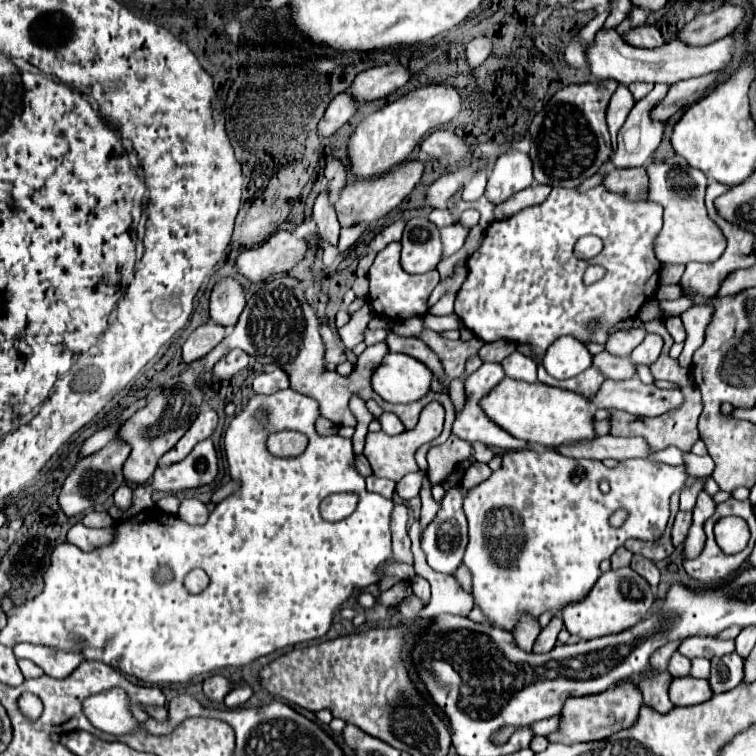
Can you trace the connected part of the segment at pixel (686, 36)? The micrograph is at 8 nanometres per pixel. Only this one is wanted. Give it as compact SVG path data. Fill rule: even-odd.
M725 3L723 7L719 7L709 15L703 13L695 15L679 29L677 39L687 45L707 45L711 41L719 41L725 35L729 35L741 21L743 21L743 9Z

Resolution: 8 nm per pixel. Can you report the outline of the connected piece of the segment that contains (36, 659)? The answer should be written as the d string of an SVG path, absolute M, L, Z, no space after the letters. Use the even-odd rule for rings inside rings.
M19 643L13 647L13 651L15 657L31 659L35 665L39 665L47 675L55 679L67 677L83 661L83 653L67 653L63 649L47 649L43 645Z

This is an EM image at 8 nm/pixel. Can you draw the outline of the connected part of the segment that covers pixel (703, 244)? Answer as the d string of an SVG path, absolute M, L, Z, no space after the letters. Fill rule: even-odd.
M649 163L647 165L649 177L649 197L647 201L655 201L663 207L663 227L655 237L655 255L661 263L689 263L701 261L711 263L719 259L725 251L725 237L719 227L707 217L705 211L705 187L707 179L699 169L693 167L679 167L667 163Z

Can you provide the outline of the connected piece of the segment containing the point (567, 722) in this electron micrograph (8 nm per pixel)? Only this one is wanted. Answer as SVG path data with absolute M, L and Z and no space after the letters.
M631 681L613 685L611 689L607 689L603 693L571 697L565 701L563 713L559 715L559 729L555 733L549 733L547 739L549 739L549 743L567 743L567 745L607 739L621 729L629 729L637 721L641 705L643 705L641 693L639 693L637 685Z

